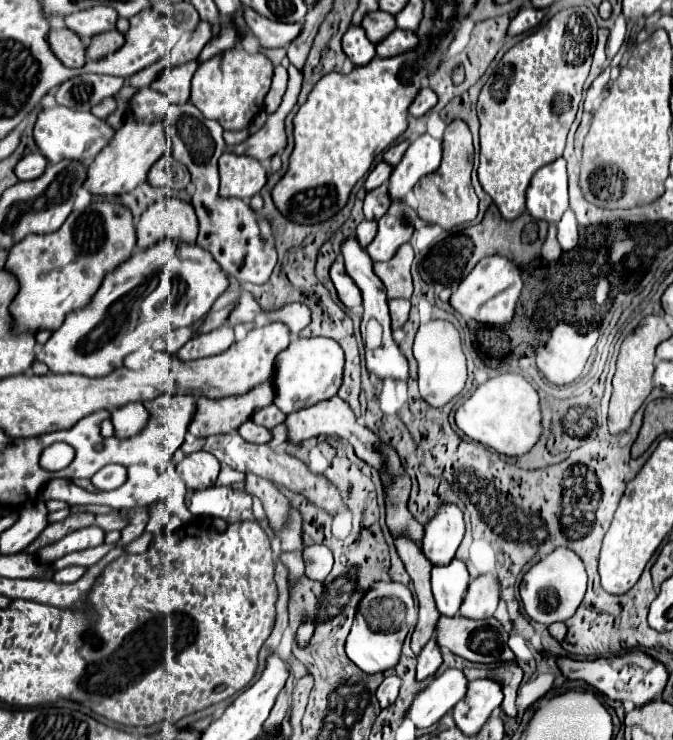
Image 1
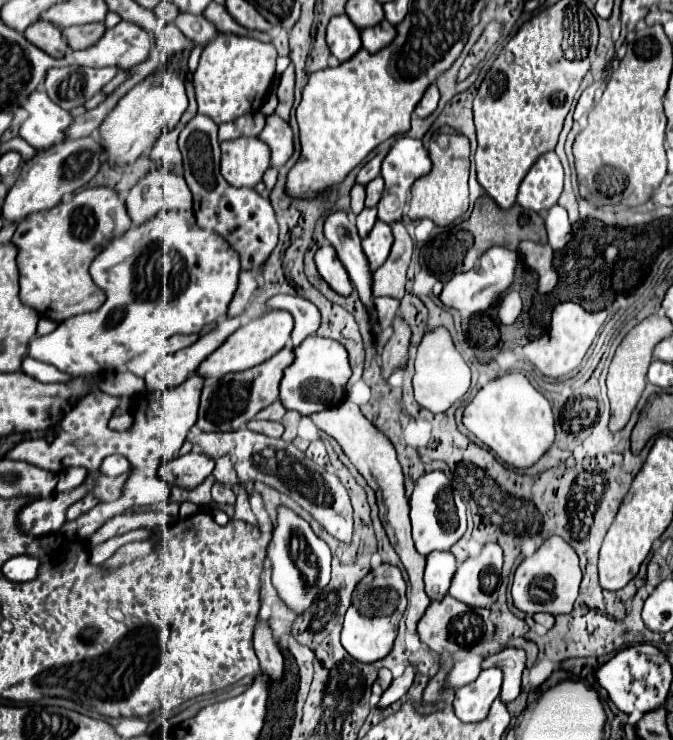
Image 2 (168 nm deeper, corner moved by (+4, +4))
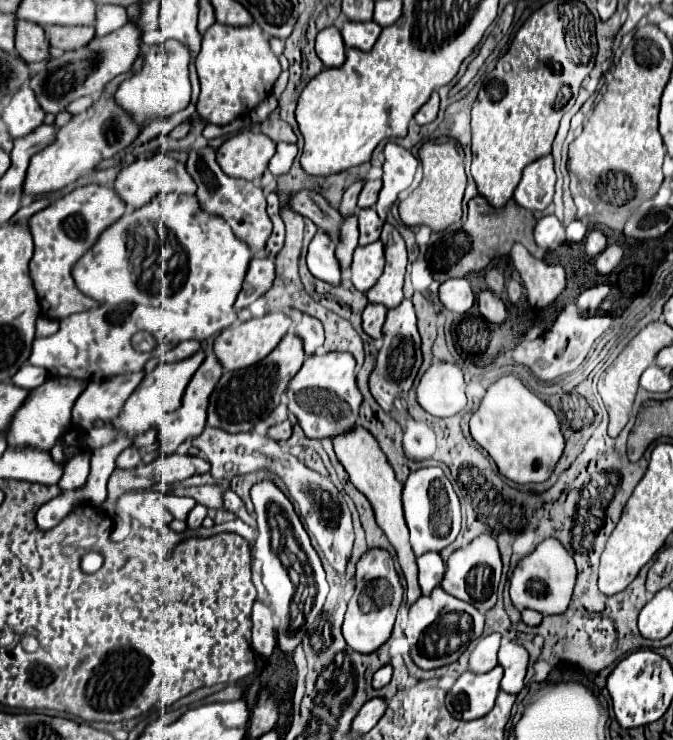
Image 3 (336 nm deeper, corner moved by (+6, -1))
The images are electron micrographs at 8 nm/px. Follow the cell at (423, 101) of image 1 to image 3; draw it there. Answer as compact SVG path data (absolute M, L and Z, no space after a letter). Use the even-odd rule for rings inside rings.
M434 92L434 94L430 96L430 100L416 112L414 120L416 120L418 124L430 124L430 122L436 120L436 114L438 114L438 92Z

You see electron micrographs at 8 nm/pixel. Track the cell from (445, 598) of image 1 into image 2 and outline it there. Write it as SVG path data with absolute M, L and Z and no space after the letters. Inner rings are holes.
M434 551L426 557L426 573L424 573L424 583L426 583L426 595L430 599L444 599L448 595L448 587L452 583L452 575L456 573L458 561L450 551Z

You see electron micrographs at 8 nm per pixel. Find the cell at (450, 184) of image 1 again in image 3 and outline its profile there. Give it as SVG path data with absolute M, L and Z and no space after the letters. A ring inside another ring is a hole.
M424 142L420 152L420 164L424 170L424 178L416 190L412 190L404 200L398 204L400 220L406 226L428 226L434 232L448 228L450 224L458 222L462 216L462 198L466 188L466 174L464 174L464 156L456 150L454 142Z

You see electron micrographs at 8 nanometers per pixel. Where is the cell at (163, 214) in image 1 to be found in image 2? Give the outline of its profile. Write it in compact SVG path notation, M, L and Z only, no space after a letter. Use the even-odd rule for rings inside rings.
M152 169L136 187L130 189L126 199L128 215L134 225L154 219L158 211L190 211L192 195L184 177L168 169Z

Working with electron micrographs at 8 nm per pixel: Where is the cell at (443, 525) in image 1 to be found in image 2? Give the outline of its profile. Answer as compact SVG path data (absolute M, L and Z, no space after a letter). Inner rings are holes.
M432 471L416 481L410 497L410 519L414 545L420 555L430 555L432 551L450 551L450 547L466 531L466 505L462 503L460 493L448 483L446 475L442 471Z

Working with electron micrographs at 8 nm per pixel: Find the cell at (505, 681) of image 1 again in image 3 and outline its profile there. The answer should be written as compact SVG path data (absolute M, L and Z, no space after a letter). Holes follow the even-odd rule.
M504 640L498 652L498 664L504 668L502 690L508 694L518 694L524 686L524 676L528 668L528 652L518 642Z

